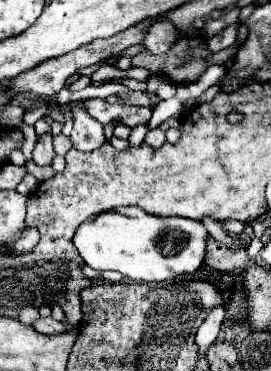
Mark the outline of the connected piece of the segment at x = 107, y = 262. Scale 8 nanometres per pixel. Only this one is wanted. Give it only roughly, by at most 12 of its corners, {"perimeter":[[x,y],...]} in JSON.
{"perimeter":[[121,206],[73,238],[95,270],[135,282],[193,276],[199,220]]}

